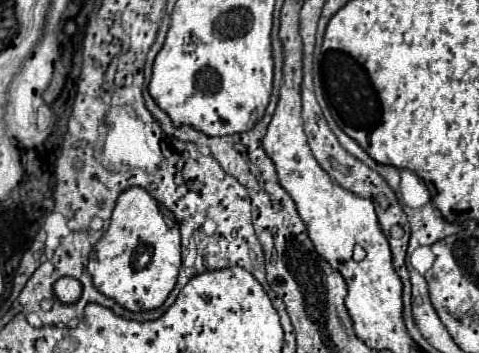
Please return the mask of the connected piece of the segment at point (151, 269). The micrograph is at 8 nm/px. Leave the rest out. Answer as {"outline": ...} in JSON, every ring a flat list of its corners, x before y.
{"outline":[[141,187,123,191,113,209,111,225,97,241,89,259,87,271,93,277,93,285,129,311,149,311,165,303,175,287,179,267,181,237,173,213,165,211,161,203]]}

